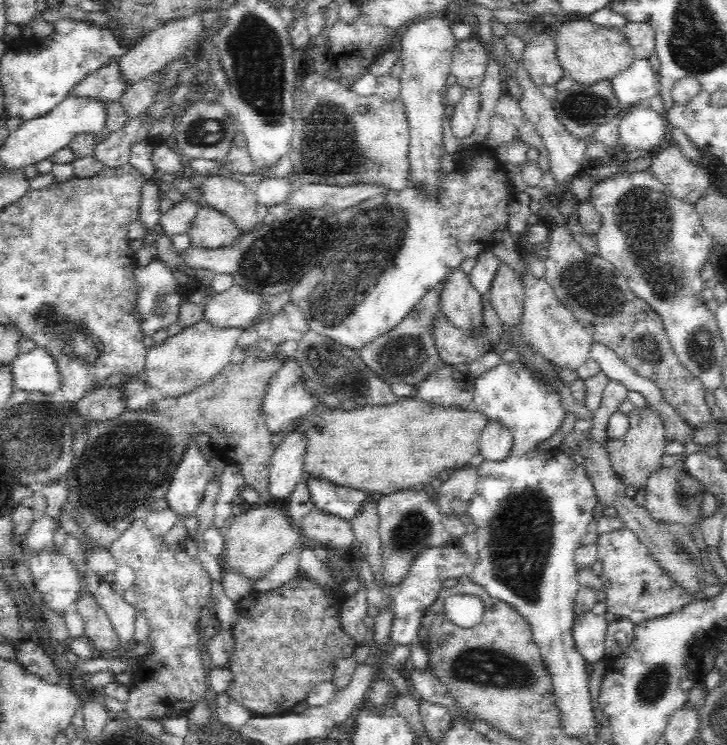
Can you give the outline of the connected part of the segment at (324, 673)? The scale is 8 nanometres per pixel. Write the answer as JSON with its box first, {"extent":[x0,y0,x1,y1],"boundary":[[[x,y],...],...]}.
{"extent":[226,576,357,717],"boundary":[[[298,576],[269,592],[250,591],[238,602],[240,621],[231,633],[233,650],[226,668],[230,673],[230,686],[226,696],[252,717],[281,715],[291,712],[295,704],[307,698],[318,684],[332,680],[332,665],[350,657],[357,648],[355,642],[340,631],[338,611],[345,596],[328,598],[309,580]]]}

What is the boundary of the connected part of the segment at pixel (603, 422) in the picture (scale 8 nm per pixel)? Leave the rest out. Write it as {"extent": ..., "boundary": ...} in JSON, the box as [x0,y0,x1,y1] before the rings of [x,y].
{"extent":[591,380,629,442],"boundary":[[[610,380],[604,387],[600,406],[594,412],[595,422],[591,429],[594,433],[594,437],[598,439],[598,442],[609,440],[605,436],[605,429],[608,426],[608,420],[612,417],[618,409],[618,406],[626,400],[627,392],[629,390],[617,380]]]}

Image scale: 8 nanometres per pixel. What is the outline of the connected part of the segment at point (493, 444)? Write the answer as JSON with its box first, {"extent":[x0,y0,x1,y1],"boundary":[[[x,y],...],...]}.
{"extent":[478,420,513,461],"boundary":[[[488,420],[486,426],[478,437],[479,454],[482,454],[484,461],[499,461],[508,456],[510,447],[513,443],[513,438],[510,429],[503,426],[498,420]]]}

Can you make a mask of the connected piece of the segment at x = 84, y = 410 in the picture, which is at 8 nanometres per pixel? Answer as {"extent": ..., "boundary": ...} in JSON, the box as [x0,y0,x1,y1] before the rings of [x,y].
{"extent":[75,387,126,423],"boundary":[[[104,387],[90,390],[75,405],[78,413],[88,423],[105,422],[126,413],[123,400],[115,388],[111,390]]]}

